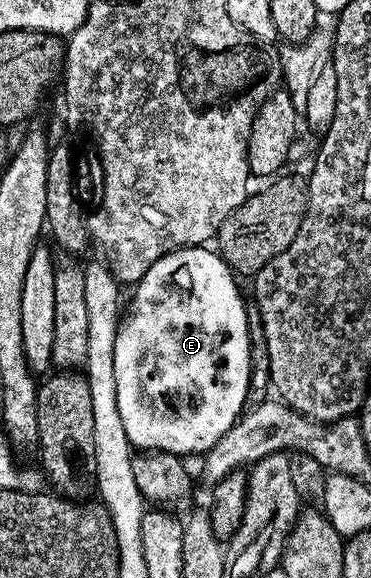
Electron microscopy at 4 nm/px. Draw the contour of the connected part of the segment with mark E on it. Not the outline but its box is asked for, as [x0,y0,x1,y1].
[113,246,249,457]

